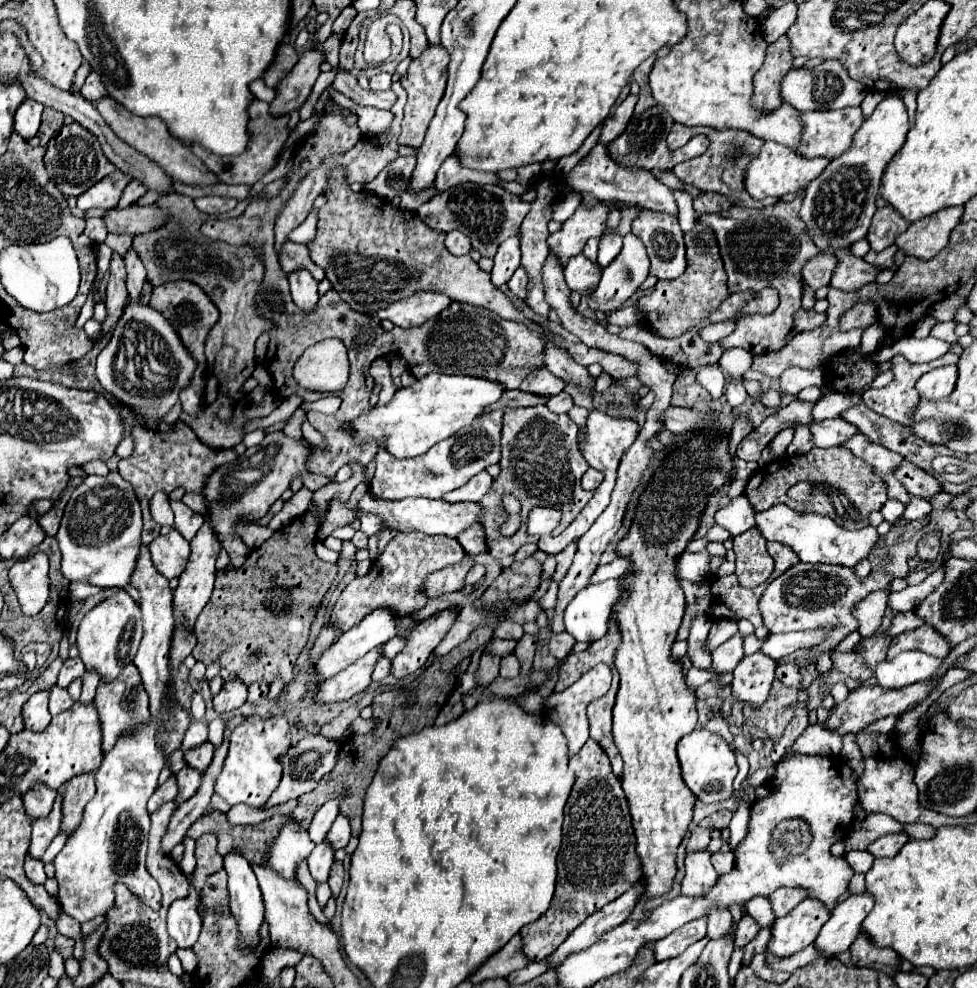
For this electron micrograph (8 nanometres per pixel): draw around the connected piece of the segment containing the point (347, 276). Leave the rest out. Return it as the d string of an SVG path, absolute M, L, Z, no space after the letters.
M332 168L330 176L328 176L328 188L324 192L326 196L326 204L322 208L318 208L318 224L316 224L316 236L312 242L308 242L308 250L310 250L310 258L316 266L320 266L326 274L326 278L330 280L332 288L356 310L356 312L364 312L364 314L374 314L380 308L386 308L388 304L408 298L416 292L440 292L446 294L450 300L458 300L458 302L468 302L472 306L482 306L488 308L492 312L496 312L502 318L510 318L510 320L520 320L530 324L530 328L534 328L536 332L548 336L550 340L556 338L556 334L548 332L546 328L530 322L524 318L524 314L520 310L514 308L514 304L490 282L490 274L482 272L478 268L478 264L470 258L470 256L452 256L450 252L446 252L444 248L444 236L440 236L438 232L432 232L418 216L416 212L408 212L408 210L396 210L390 206L390 202L380 200L378 196L366 194L366 192L352 192L350 186L345 184L344 168Z

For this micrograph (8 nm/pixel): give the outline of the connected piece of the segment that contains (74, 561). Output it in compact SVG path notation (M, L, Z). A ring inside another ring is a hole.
M118 472L108 476L86 476L84 482L72 492L56 540L62 552L62 574L68 580L82 580L102 588L124 588L134 572L136 558L140 554L142 510L136 492ZM96 492L100 508L88 512L86 496Z

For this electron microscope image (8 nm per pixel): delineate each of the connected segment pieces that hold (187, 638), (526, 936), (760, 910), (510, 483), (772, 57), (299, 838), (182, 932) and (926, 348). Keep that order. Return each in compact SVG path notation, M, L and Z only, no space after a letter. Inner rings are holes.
M178 628L174 632L174 642L172 642L172 652L170 652L170 656L172 656L172 670L178 670L178 664L192 652L194 642L196 642L194 632L184 632L182 628Z
M588 740L582 746L582 750L570 758L570 768L576 774L576 782L574 782L572 794L568 798L568 804L564 808L564 828L562 828L564 838L562 838L562 850L558 856L556 892L554 892L554 898L550 902L548 912L544 912L544 916L540 916L536 922L532 922L520 930L520 936L524 942L522 950L530 962L540 962L548 954L552 954L570 936L570 932L574 932L588 916L592 916L594 912L598 912L608 902L622 896L642 876L642 862L634 850L636 836L632 830L628 800L622 792L620 780L616 780L612 776L608 756L604 754L604 750L594 740Z
M754 896L746 902L744 910L754 918L754 922L760 926L760 930L770 928L774 922L772 916L772 908L770 908L770 900L766 896Z
M544 404L540 406L528 406L528 408L512 408L504 410L504 422L502 422L502 458L498 462L500 474L492 482L492 490L478 502L482 508L480 522L486 532L486 546L488 554L496 560L504 556L512 556L520 546L528 542L536 542L526 532L526 520L532 508L544 506L554 508L562 512L560 524L552 530L552 536L558 536L564 532L572 520L580 514L580 510L588 504L588 500L594 496L594 492L586 492L580 486L582 474L588 470L586 460L580 456L578 444L578 426L566 416L566 414L554 414ZM502 494L514 494L520 496L522 502L522 518L524 524L520 532L516 532L512 538L502 538L500 532L496 532L500 518L494 518L494 512L498 510L498 498Z
M788 38L766 48L766 58L760 70L754 74L752 108L758 112L774 112L780 108L780 80L792 70L792 54L788 52Z
M288 820L280 836L276 836L274 840L274 848L266 860L266 866L280 872L280 876L284 876L286 880L296 880L294 870L298 862L308 858L314 846L316 844L308 838L308 832L298 830L298 824L294 820Z
M192 888L188 900L176 900L168 910L168 934L176 940L178 948L192 948L198 940L202 920L196 906L198 894Z
M904 336L894 346L880 348L876 352L876 356L878 356L878 362L886 362L886 360L894 358L896 354L902 354L910 362L930 362L930 360L946 354L950 348L952 348L950 344L946 344L944 340L938 340L934 336L928 336L922 340L916 340L914 336Z

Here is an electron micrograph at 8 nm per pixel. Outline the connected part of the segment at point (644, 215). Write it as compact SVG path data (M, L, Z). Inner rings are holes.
M640 210L640 216L632 222L632 234L636 234L646 246L650 258L650 274L658 280L674 280L686 270L686 248L684 248L684 232L680 230L678 218L668 216L664 212L648 212Z

